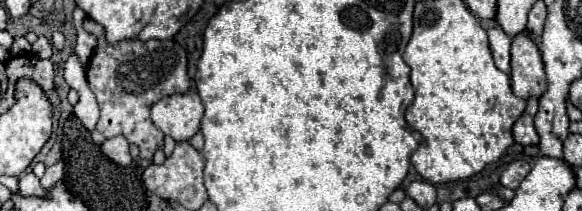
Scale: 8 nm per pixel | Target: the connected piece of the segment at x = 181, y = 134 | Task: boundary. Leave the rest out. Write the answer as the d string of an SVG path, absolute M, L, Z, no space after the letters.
M196 92L168 96L152 106L152 122L166 136L174 138L176 144L192 140L192 136L200 130L202 114L204 106Z

